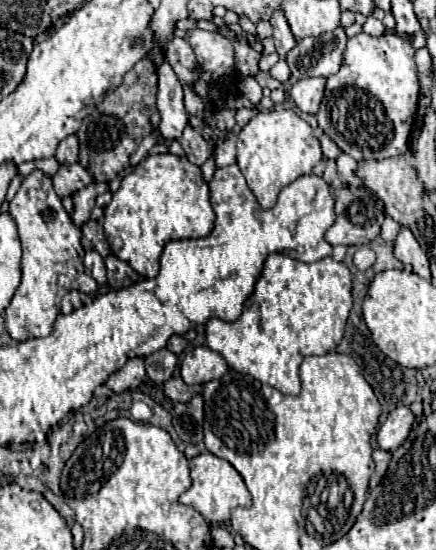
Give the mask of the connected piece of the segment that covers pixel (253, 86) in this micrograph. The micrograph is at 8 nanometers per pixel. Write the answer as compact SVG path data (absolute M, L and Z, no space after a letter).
M244 76L244 78L240 78L238 88L240 88L240 92L244 92L244 96L246 96L252 104L260 104L260 100L262 100L262 88L260 88L260 84L256 82L254 76Z

